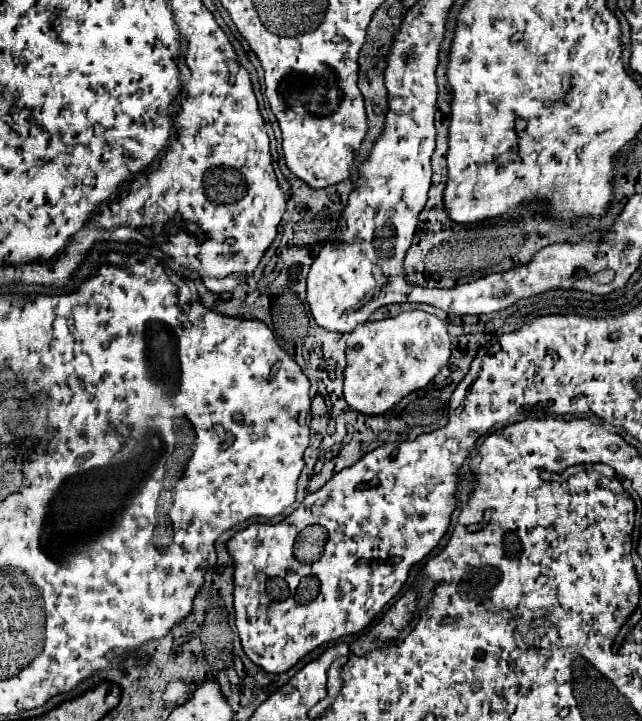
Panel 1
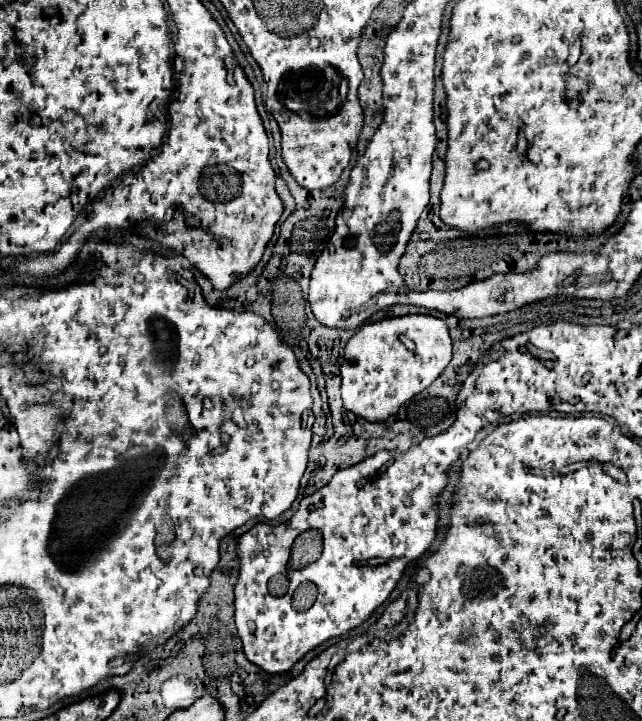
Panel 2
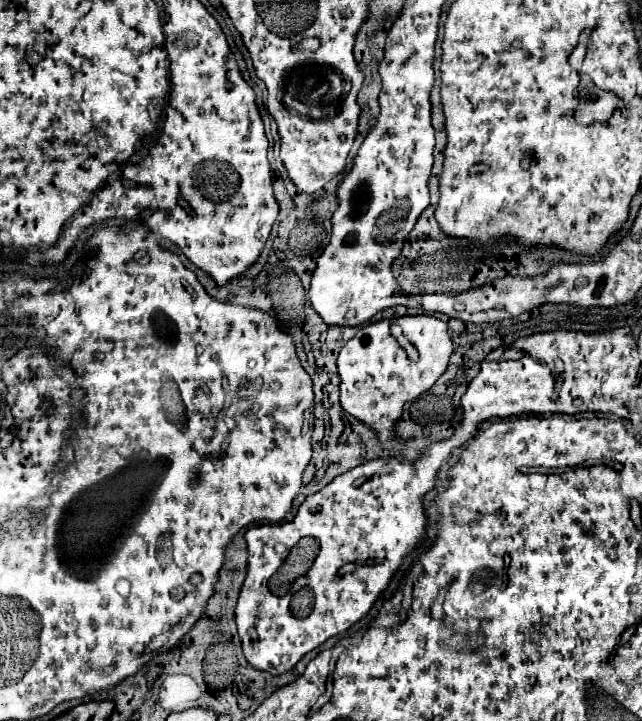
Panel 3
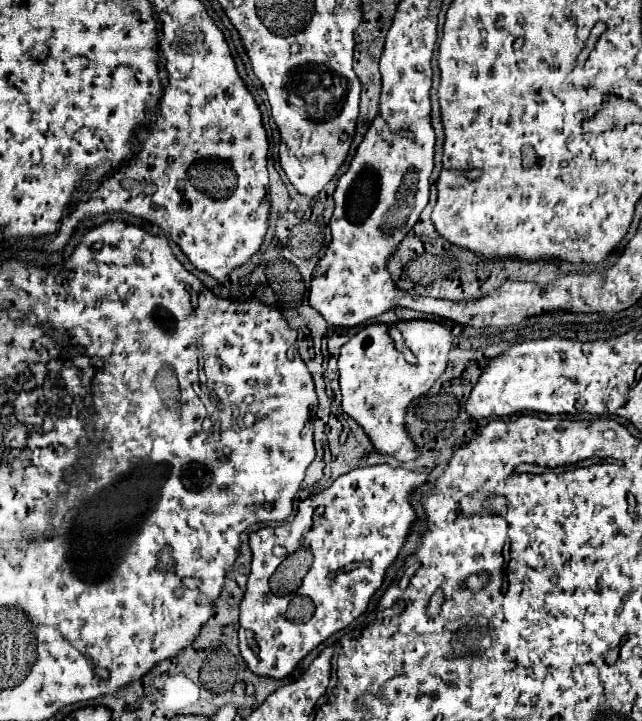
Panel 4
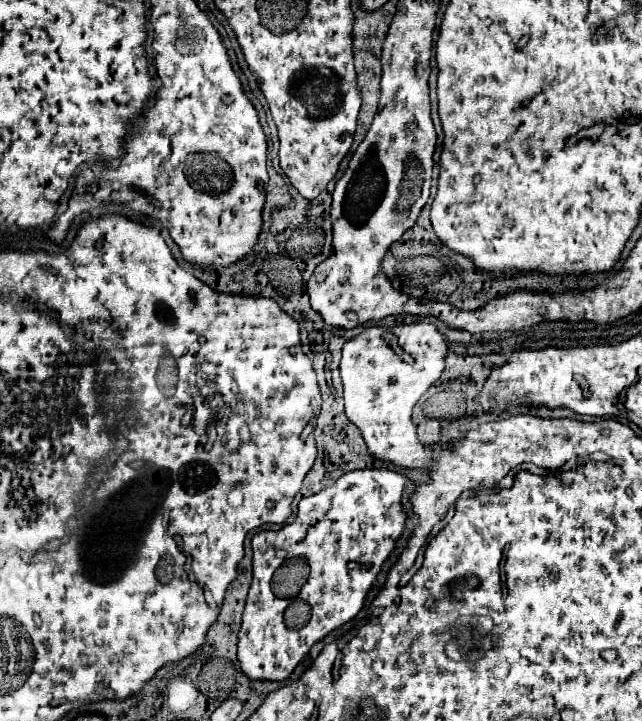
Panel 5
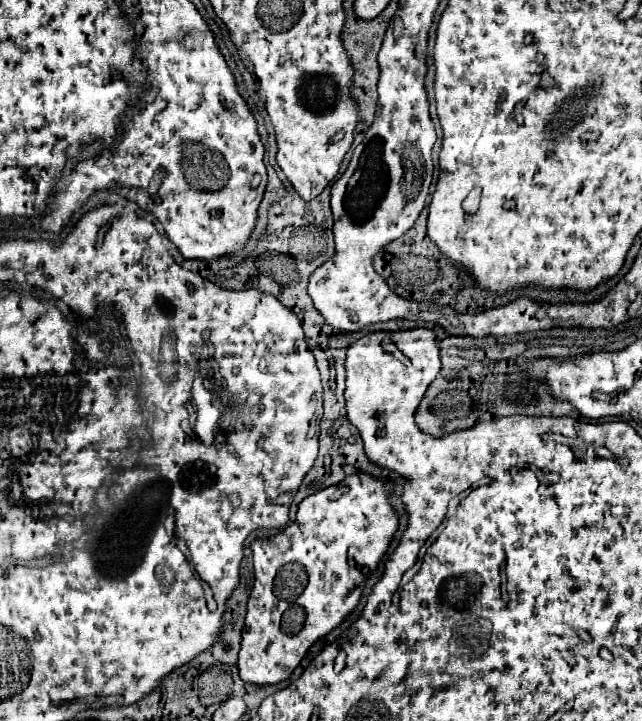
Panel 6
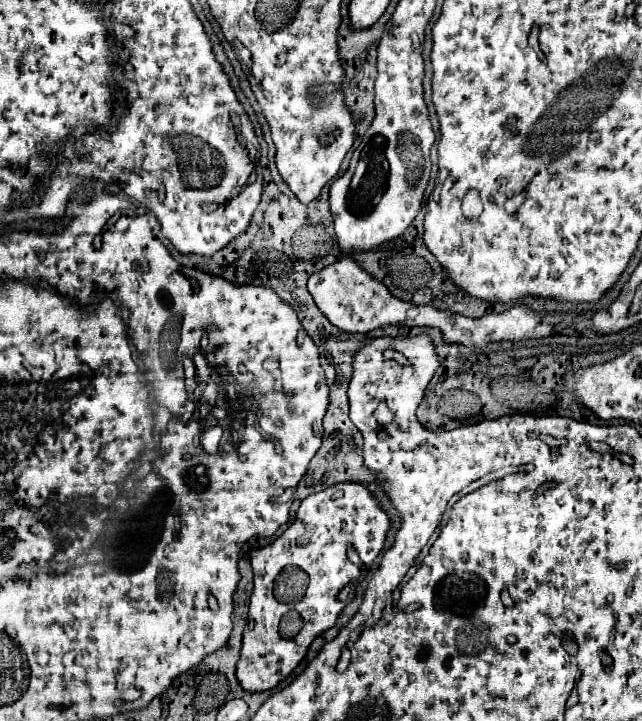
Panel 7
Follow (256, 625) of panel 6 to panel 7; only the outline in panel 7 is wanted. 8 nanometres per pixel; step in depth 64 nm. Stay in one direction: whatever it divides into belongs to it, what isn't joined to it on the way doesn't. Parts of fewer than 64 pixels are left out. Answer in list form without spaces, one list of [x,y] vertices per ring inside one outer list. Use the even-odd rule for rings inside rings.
[[[342,482],[342,484],[330,486],[318,494],[304,498],[298,508],[298,518],[294,520],[294,524],[290,528],[286,528],[282,532],[282,536],[278,536],[266,548],[252,550],[250,562],[252,562],[252,570],[254,570],[254,590],[252,590],[250,614],[248,614],[252,626],[246,628],[246,634],[242,638],[240,660],[236,664],[236,678],[246,692],[252,692],[252,694],[266,692],[266,690],[272,690],[276,684],[280,684],[306,656],[310,642],[318,634],[322,634],[324,630],[334,626],[338,614],[344,608],[344,604],[338,600],[338,592],[350,582],[350,578],[358,578],[358,564],[370,566],[374,562],[374,558],[384,548],[388,528],[390,528],[388,514],[374,500],[374,496],[368,492],[368,488],[358,482]],[[288,610],[300,612],[300,616],[304,620],[300,634],[292,640],[284,640],[278,634],[280,618]]]

